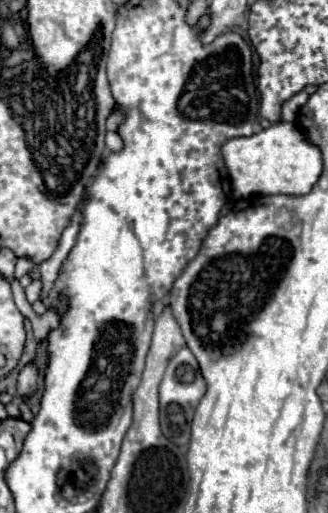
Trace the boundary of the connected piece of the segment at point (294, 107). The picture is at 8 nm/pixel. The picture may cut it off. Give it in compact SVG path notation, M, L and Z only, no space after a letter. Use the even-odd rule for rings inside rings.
M286 101L282 105L282 117L280 117L280 121L294 121L296 113L298 113L298 109L302 105L304 105L304 101Z

